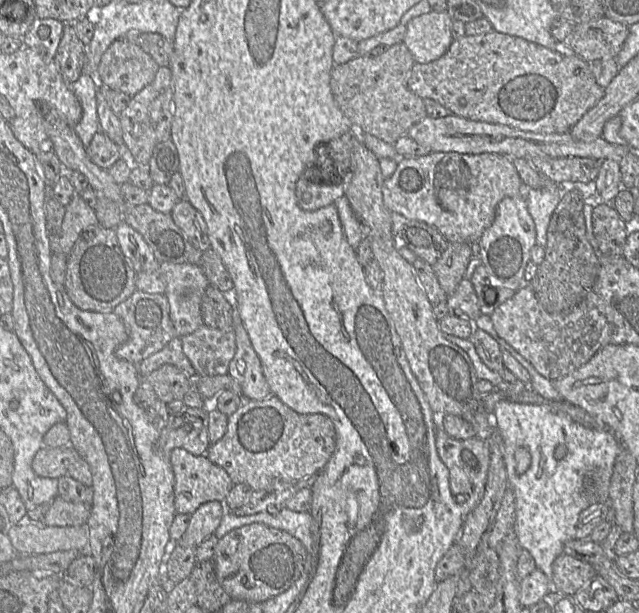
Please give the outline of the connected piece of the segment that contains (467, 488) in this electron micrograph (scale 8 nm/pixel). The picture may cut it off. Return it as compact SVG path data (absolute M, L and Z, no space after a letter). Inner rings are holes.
M440 427L436 431L435 445L441 461L449 471L450 490L463 513L464 521L465 515L469 514L480 503L484 495L490 464L489 445L478 437L467 440L451 438Z

